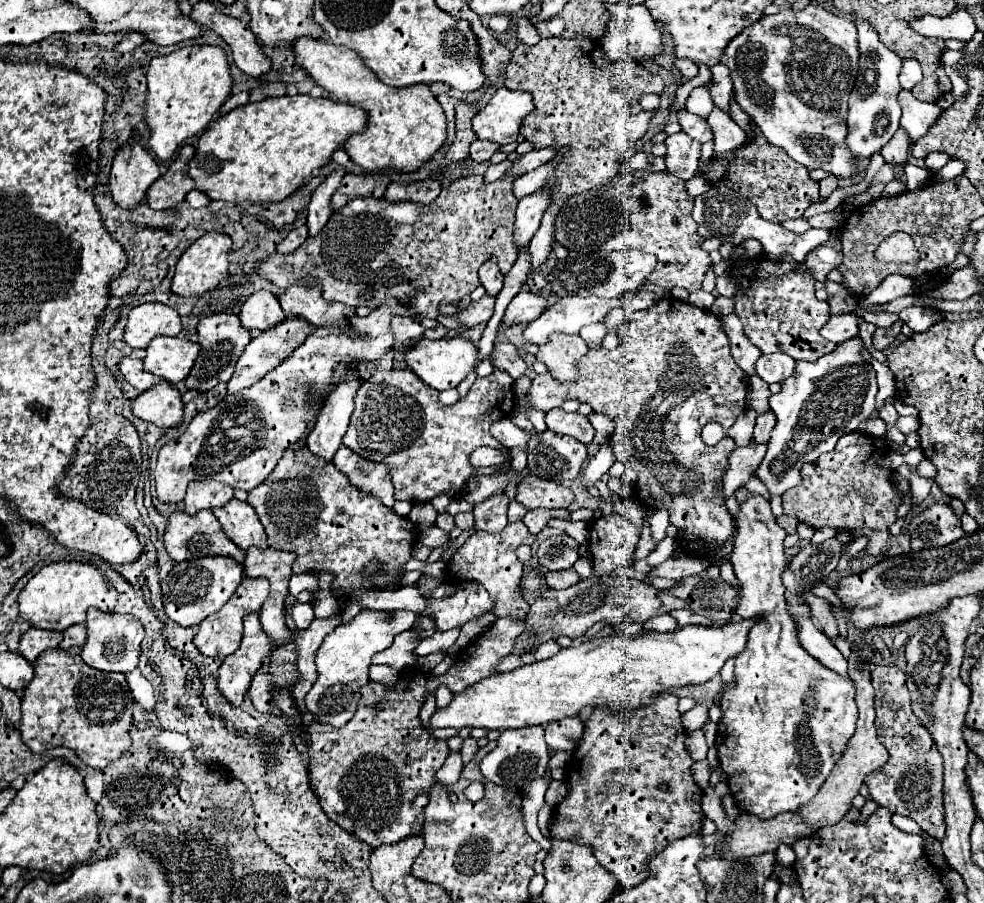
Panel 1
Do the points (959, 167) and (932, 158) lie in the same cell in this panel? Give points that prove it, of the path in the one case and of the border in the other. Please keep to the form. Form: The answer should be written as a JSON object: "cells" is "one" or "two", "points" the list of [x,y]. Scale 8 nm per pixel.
{"cells":"two","points":[[935,172],[942,170],[943,166],[946,166],[952,159]]}

